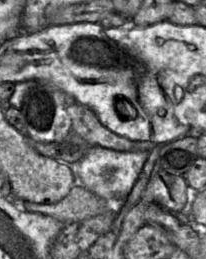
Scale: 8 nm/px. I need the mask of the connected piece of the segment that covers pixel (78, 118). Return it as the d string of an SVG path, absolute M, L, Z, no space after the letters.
M75 102L70 107L71 131L86 140L90 146L99 146L121 152L136 152L151 149L149 143L132 141L107 129L88 107Z

